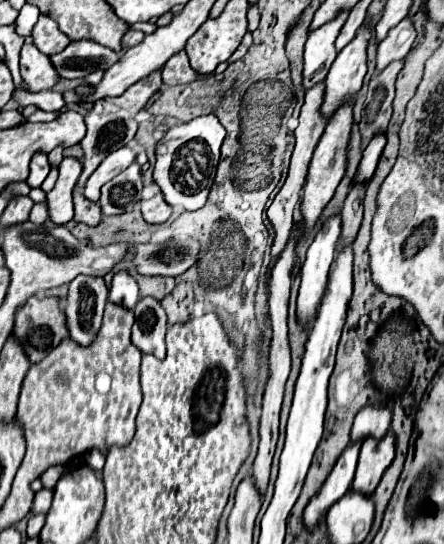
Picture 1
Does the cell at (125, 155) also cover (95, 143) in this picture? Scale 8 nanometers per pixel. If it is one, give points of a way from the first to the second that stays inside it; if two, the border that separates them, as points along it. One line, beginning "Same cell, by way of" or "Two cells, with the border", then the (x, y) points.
Two cells, with the border (83, 190), (88, 177), (94, 173), (98, 165), (110, 153), (120, 149), (120, 147), (132, 145)

